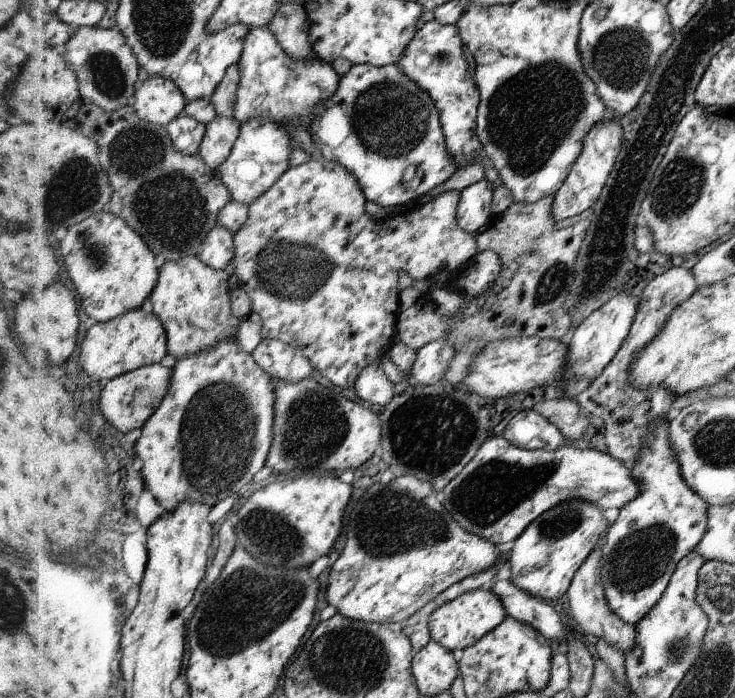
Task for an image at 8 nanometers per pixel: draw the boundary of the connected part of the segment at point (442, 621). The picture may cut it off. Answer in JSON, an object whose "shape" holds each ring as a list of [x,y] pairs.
{"shape":[[[482,586],[476,590],[465,592],[452,602],[437,608],[429,616],[429,633],[432,641],[436,641],[451,651],[461,652],[500,626],[506,617],[507,612],[499,596],[494,594],[489,586]]]}

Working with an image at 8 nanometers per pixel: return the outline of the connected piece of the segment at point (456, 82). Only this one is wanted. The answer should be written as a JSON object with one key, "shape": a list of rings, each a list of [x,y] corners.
{"shape":[[[428,21],[418,27],[413,39],[404,48],[396,64],[401,71],[414,82],[420,85],[434,100],[439,112],[444,136],[446,136],[446,146],[450,153],[456,157],[456,162],[460,167],[467,167],[474,163],[483,154],[483,146],[480,137],[477,135],[477,107],[480,104],[480,89],[474,86],[474,81],[468,64],[462,54],[462,40],[458,36],[458,30],[454,25],[442,25],[438,21]]]}

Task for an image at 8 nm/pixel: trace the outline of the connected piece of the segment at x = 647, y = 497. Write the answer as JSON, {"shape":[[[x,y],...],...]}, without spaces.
{"shape":[[[662,418],[658,424],[650,428],[650,434],[644,440],[640,460],[631,464],[638,480],[642,482],[641,495],[620,509],[619,516],[609,528],[605,544],[602,546],[600,580],[604,587],[607,605],[618,618],[631,625],[644,618],[644,615],[662,598],[677,564],[697,547],[708,530],[710,504],[695,489],[690,488],[684,473],[681,472],[677,449],[673,447],[672,437],[669,436],[669,420],[670,418]]]}

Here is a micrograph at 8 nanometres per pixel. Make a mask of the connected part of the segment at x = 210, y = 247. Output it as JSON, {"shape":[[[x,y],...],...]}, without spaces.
{"shape":[[[218,224],[208,235],[203,248],[200,259],[204,260],[206,264],[210,264],[212,268],[218,270],[232,270],[237,246],[235,234],[229,228]]]}

